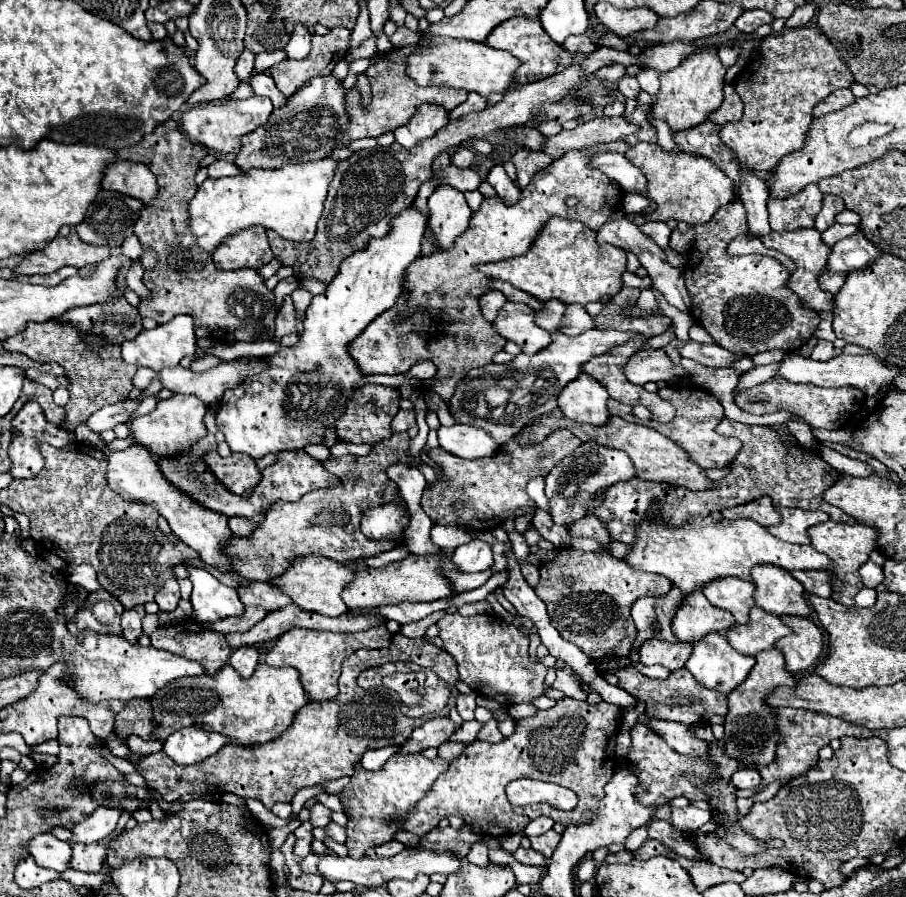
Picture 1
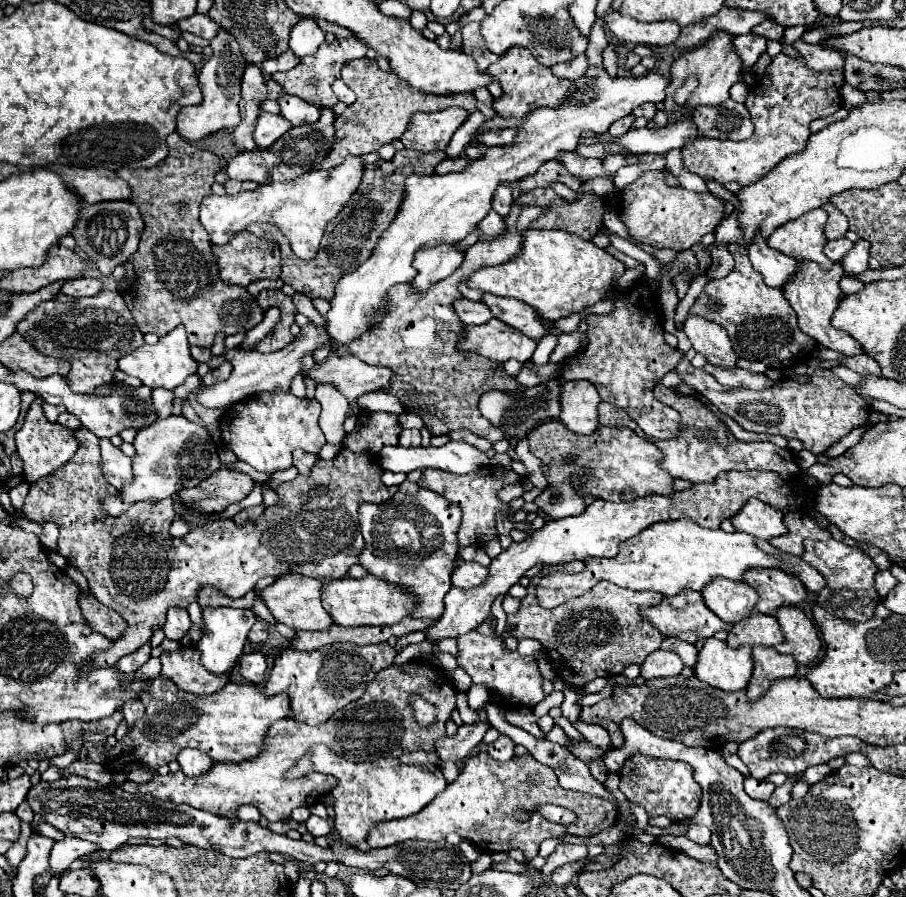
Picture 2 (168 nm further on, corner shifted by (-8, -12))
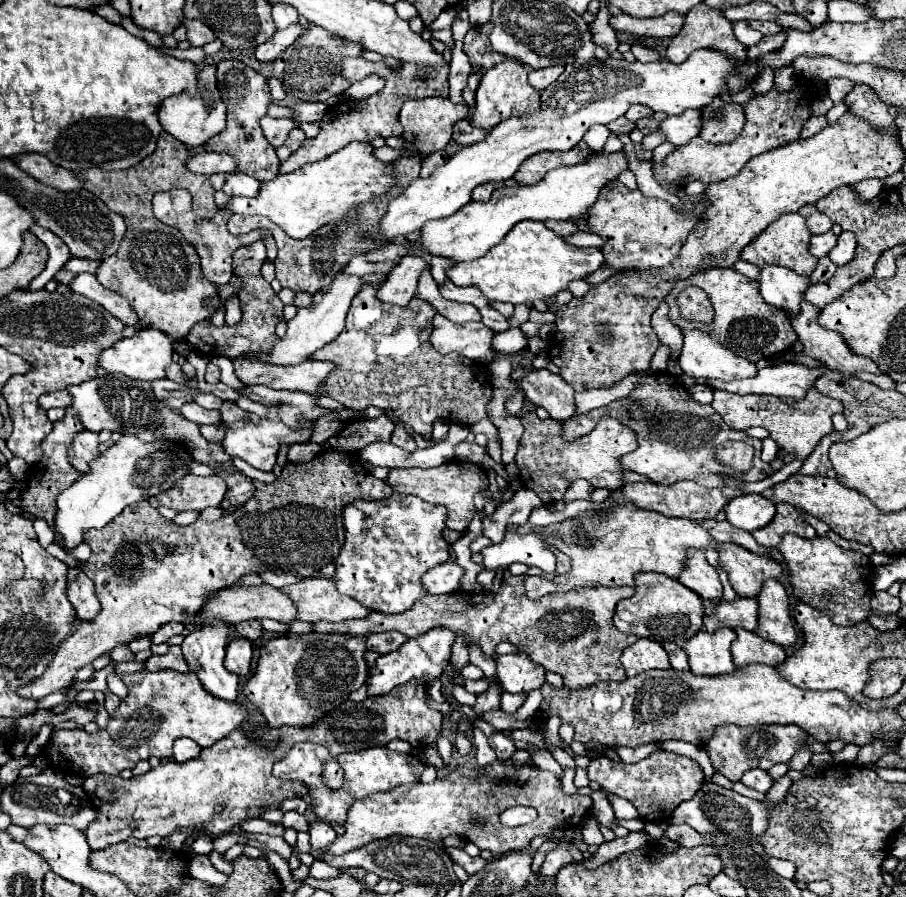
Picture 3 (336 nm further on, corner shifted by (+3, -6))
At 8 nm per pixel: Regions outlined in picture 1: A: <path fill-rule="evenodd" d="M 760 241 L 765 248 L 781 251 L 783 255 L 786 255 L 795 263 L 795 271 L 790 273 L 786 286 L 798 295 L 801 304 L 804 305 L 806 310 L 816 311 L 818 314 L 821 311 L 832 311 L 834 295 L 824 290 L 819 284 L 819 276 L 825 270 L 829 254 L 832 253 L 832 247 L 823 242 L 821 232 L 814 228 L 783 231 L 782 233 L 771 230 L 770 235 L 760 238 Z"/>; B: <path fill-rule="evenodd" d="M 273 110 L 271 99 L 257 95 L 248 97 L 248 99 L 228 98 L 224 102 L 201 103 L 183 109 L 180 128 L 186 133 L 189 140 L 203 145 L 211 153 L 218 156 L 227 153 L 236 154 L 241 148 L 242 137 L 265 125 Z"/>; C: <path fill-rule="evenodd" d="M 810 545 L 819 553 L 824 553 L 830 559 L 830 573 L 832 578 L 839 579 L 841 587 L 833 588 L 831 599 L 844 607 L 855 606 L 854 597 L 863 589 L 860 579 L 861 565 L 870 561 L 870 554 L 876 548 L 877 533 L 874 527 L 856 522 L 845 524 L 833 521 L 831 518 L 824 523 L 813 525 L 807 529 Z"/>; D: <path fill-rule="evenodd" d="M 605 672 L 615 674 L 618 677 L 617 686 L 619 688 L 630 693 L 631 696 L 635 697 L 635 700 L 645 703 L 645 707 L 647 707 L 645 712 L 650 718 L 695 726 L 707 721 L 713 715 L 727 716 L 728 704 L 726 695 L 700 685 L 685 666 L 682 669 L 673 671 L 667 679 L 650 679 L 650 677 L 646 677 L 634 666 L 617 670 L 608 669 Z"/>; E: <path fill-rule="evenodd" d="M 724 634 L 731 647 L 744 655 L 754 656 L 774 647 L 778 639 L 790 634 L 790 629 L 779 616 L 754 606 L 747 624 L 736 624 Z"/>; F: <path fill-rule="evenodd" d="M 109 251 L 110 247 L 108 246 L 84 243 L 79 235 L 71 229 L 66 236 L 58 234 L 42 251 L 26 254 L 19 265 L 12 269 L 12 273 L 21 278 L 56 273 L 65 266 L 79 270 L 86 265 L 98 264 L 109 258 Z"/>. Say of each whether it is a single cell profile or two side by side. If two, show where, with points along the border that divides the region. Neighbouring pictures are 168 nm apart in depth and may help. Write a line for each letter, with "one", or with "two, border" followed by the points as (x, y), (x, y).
A: one
B: one
C: one
D: one
E: one
F: one

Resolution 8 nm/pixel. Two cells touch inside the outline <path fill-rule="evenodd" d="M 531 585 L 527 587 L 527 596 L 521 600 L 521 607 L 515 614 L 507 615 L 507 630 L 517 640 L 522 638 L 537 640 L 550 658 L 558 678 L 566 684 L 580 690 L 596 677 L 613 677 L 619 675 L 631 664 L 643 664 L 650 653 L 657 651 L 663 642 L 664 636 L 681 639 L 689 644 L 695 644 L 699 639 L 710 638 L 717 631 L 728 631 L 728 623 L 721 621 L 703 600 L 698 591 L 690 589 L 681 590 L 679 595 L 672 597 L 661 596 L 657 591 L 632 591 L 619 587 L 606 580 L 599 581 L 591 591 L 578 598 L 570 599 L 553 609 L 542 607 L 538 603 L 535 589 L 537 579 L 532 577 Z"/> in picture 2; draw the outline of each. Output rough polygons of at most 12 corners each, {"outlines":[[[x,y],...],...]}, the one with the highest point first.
{"outlines":[[[532,578],[506,629],[581,691],[643,664],[663,601],[602,580],[547,609]],[[698,591],[663,596],[642,615],[668,638],[695,644],[728,631]]]}

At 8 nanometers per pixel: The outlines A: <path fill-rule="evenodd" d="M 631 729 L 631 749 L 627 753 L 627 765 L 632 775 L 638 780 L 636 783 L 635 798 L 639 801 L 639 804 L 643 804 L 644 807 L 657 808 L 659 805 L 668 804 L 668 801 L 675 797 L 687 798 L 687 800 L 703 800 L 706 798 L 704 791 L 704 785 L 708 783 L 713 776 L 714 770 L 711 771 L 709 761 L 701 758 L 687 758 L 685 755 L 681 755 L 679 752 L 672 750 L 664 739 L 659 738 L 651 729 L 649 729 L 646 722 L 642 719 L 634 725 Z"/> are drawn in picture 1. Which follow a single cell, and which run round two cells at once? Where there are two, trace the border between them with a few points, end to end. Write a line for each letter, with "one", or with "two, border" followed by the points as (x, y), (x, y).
A: one

